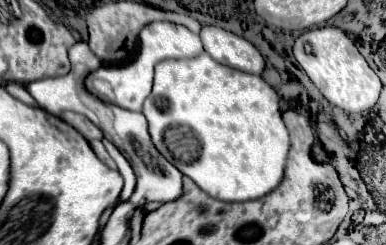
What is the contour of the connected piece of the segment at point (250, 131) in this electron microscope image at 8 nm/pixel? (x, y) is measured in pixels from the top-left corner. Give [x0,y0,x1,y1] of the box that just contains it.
[143,53,289,199]

